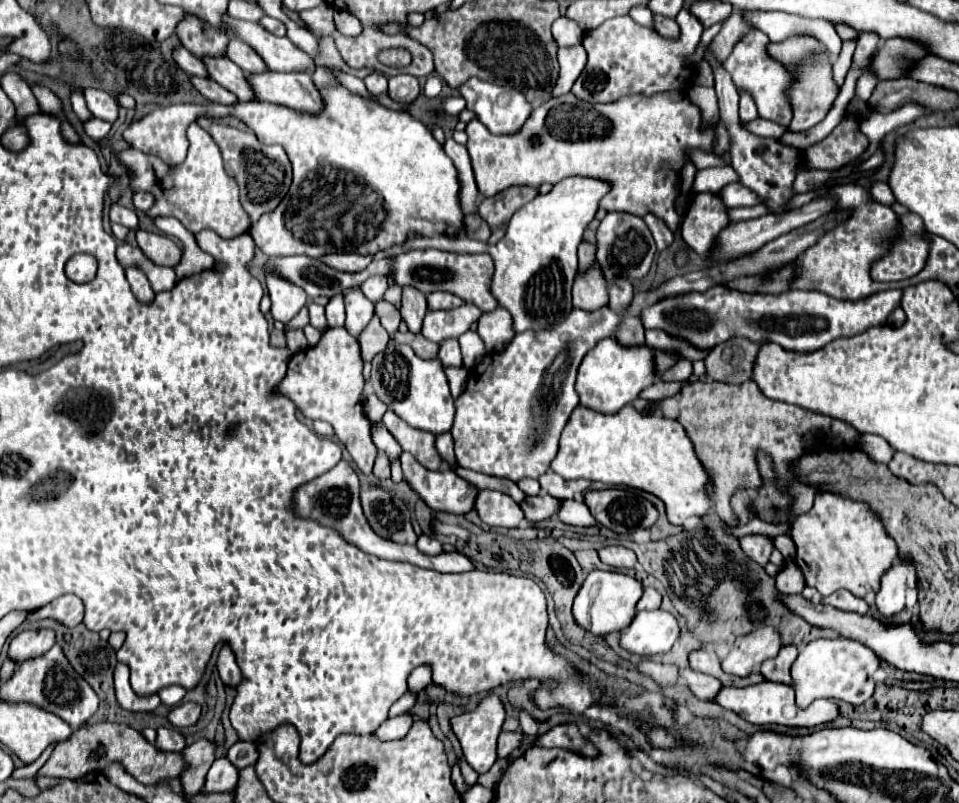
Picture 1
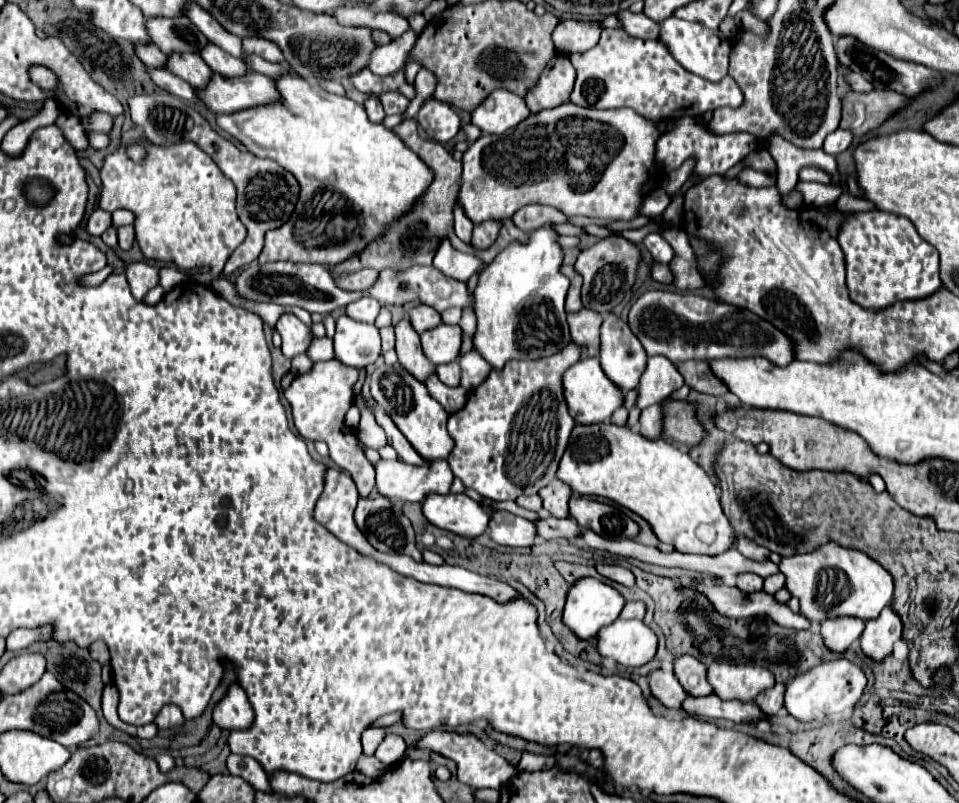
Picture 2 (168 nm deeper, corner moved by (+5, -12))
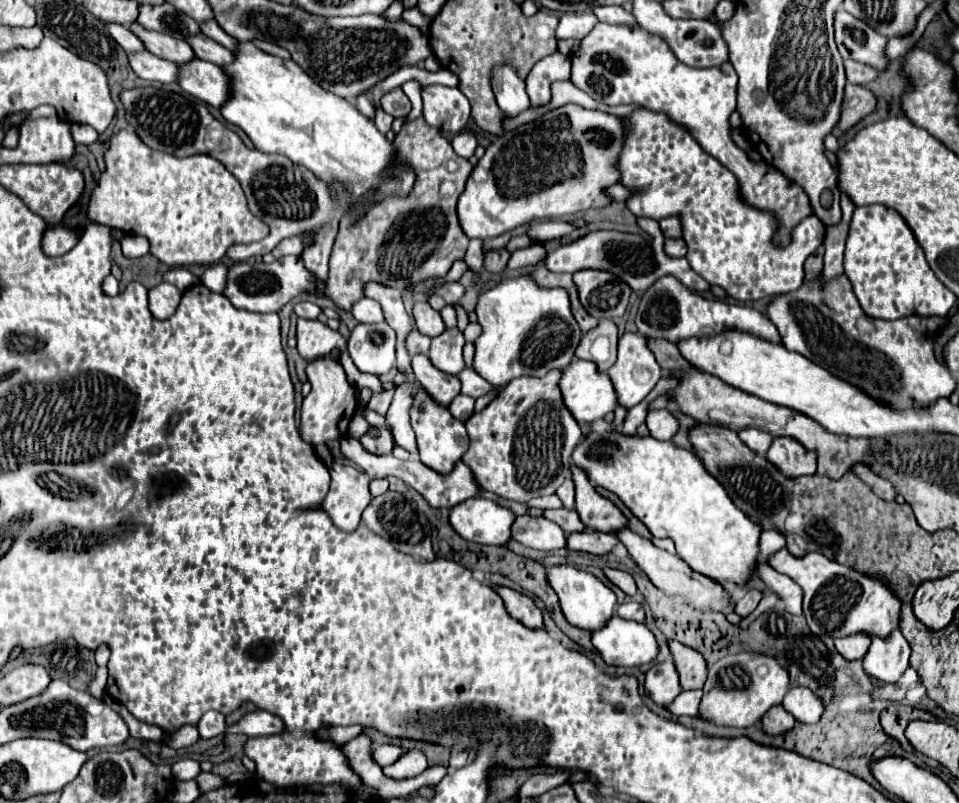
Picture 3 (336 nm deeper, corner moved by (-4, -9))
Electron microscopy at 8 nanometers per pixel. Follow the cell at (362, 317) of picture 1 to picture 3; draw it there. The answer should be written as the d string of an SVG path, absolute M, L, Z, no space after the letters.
M358 324L348 338L348 352L356 368L368 374L386 374L396 366L396 332L386 324Z

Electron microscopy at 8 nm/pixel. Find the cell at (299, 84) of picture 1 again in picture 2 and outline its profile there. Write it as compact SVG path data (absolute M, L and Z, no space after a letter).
M247 71L241 77L223 77L219 73L213 73L213 79L209 79L209 87L197 89L197 95L201 95L205 107L217 115L235 113L279 99L275 81L253 71Z

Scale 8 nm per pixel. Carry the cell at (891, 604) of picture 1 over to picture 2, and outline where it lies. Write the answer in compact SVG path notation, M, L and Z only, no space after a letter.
M885 607L877 619L865 623L865 631L861 635L863 655L875 663L881 663L893 653L895 641L901 639L901 629L901 619L893 613L891 607Z

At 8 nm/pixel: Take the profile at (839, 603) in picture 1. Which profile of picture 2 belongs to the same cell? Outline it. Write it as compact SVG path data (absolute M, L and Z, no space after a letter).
M843 617L843 619L829 619L821 623L821 635L825 645L833 653L843 653L851 647L851 643L863 633L865 623L861 619Z

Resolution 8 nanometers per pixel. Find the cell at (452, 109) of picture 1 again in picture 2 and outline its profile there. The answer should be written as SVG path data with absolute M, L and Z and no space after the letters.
M435 97L423 103L423 107L417 113L417 123L423 127L429 139L439 141L439 143L447 143L451 137L457 135L461 127L459 117L453 111L453 107Z

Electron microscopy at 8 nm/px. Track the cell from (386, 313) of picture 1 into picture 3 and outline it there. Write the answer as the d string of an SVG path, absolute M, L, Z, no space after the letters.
M416 328L410 330L410 334L406 336L406 350L408 350L408 354L414 356L418 352L428 352L428 348L430 348L430 338L420 334Z

